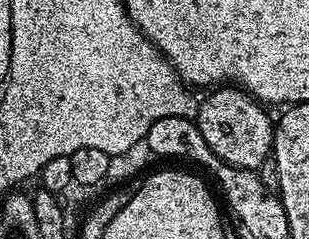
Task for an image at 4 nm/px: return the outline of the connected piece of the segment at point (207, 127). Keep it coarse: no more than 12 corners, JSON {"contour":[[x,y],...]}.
{"contour":[[220,86],[194,112],[206,146],[230,166],[272,155],[269,109]]}

